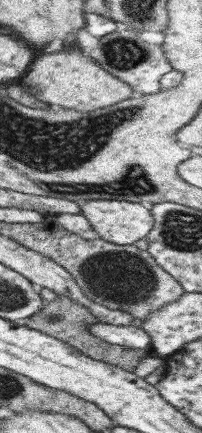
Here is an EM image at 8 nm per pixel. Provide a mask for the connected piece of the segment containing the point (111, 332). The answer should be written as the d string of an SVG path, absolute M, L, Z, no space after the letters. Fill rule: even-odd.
M97 322L88 326L88 333L114 345L125 345L132 349L149 350L151 341L150 335L138 327L114 326Z

